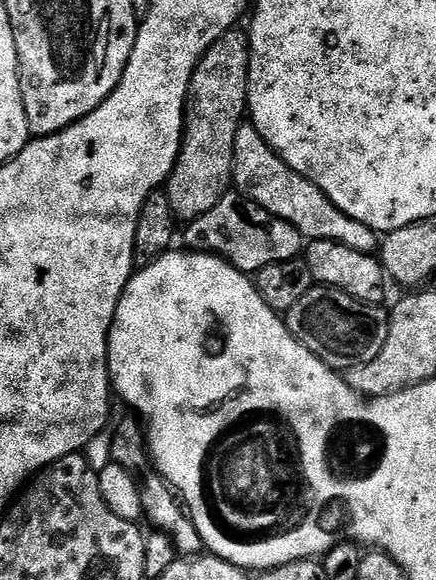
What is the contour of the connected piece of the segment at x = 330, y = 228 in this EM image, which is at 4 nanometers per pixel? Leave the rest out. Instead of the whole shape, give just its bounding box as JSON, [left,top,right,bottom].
[234,123,380,253]

